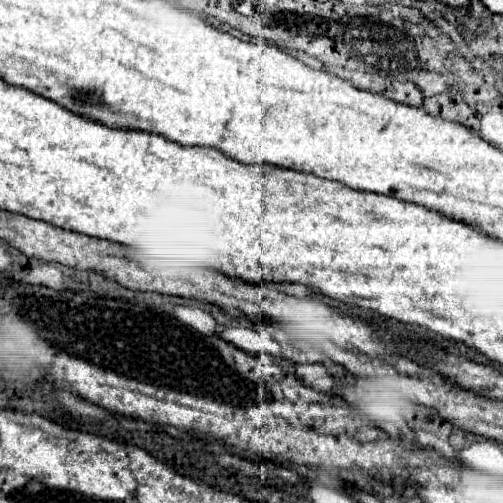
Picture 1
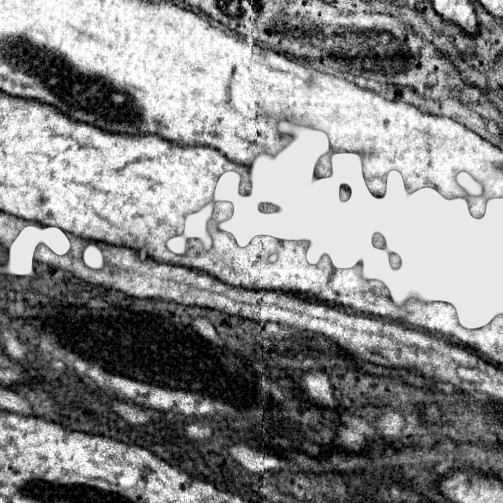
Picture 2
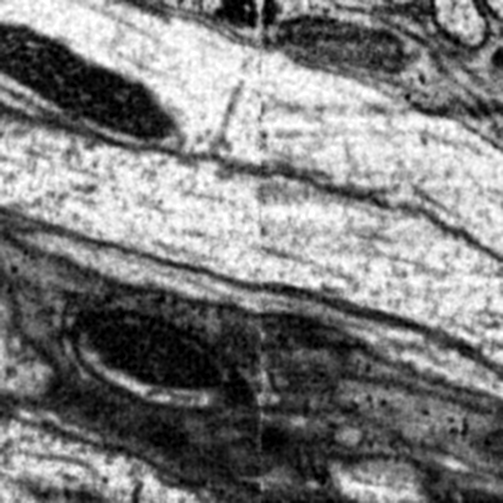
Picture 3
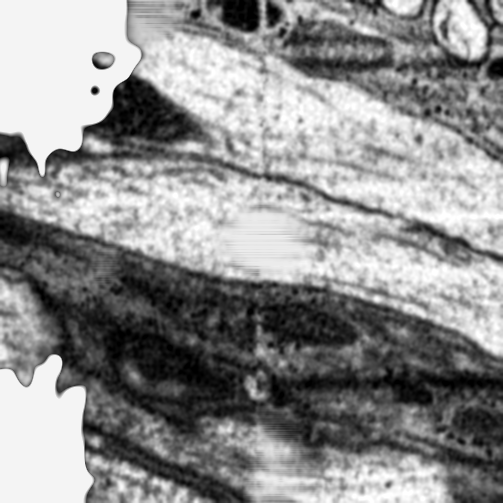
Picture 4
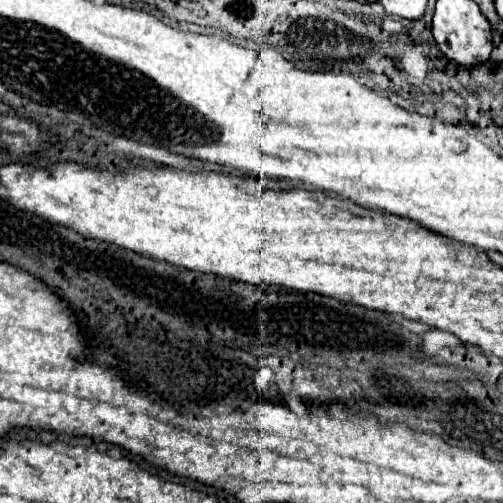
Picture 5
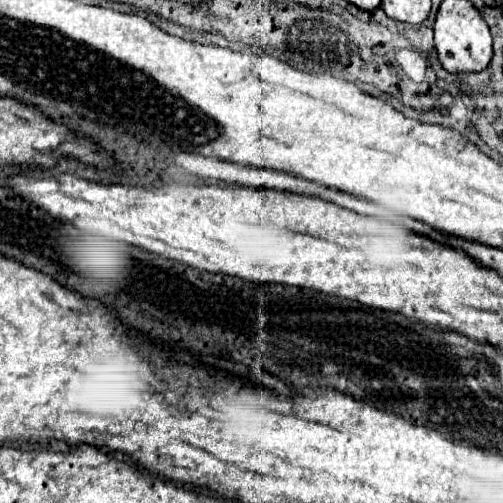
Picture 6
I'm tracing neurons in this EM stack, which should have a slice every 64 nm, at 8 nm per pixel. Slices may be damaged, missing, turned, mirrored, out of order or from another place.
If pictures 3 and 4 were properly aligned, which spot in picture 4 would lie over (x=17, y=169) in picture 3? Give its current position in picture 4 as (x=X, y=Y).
(x=18, y=180)

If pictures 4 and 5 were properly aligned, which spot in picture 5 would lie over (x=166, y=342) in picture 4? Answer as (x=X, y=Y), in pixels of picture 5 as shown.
(x=172, y=338)

